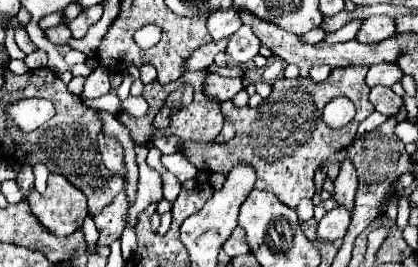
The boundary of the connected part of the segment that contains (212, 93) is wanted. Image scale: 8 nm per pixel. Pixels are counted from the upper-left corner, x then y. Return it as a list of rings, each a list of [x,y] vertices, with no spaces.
[[[208,74],[208,82],[204,84],[206,94],[212,100],[232,100],[234,94],[242,90],[242,78],[222,78],[218,74]]]

